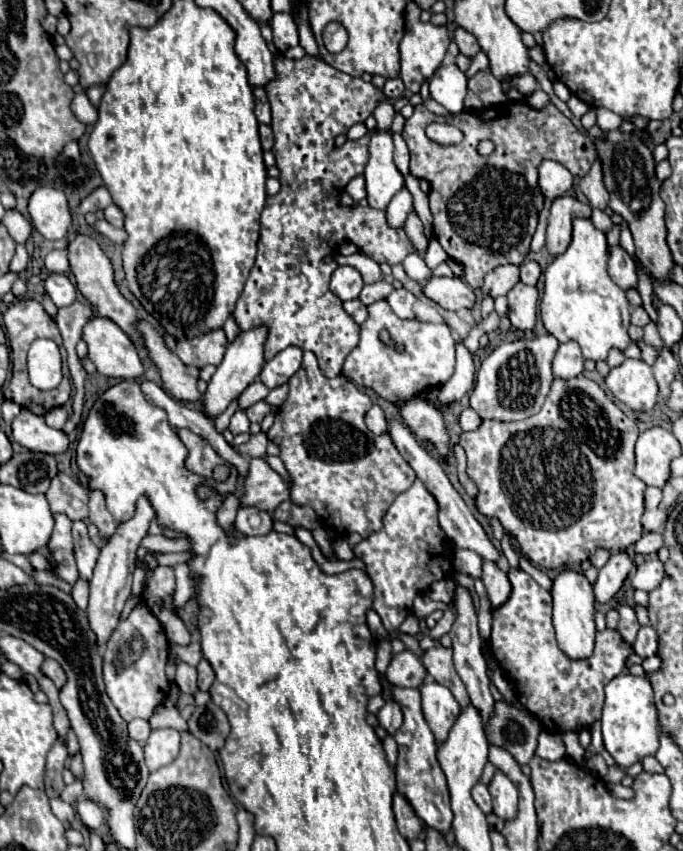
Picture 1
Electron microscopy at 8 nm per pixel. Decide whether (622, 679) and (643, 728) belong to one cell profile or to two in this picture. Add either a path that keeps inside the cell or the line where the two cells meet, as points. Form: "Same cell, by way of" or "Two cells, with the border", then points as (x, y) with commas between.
Same cell, by way of (639, 718)

